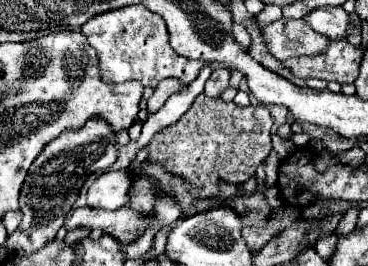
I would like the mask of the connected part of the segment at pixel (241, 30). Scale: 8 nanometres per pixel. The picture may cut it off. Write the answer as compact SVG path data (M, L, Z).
M233 22L233 36L235 36L235 40L237 40L237 44L241 46L241 48L249 48L251 46L251 36L249 36L249 32L247 32L247 28L243 26L243 24L239 24L239 22Z

